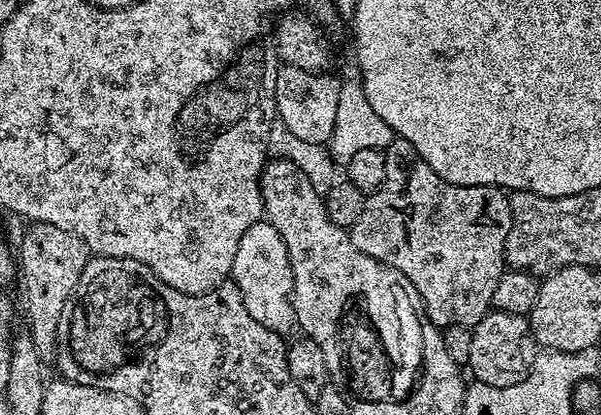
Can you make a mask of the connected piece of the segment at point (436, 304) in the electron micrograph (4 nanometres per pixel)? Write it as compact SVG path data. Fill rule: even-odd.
M395 136L387 144L384 160L384 184L369 195L348 233L352 244L392 268L396 268L414 286L414 293L424 307L429 321L439 328L473 328L492 309L492 292L506 266L506 241L512 224L507 191L496 186L457 186L444 180L408 144Z

